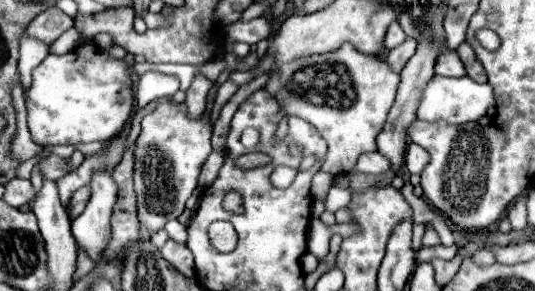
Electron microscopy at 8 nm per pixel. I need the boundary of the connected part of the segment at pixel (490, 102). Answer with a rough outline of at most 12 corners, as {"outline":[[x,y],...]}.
{"outline":[[432,76],[418,118],[458,124],[480,120],[490,84]]}

